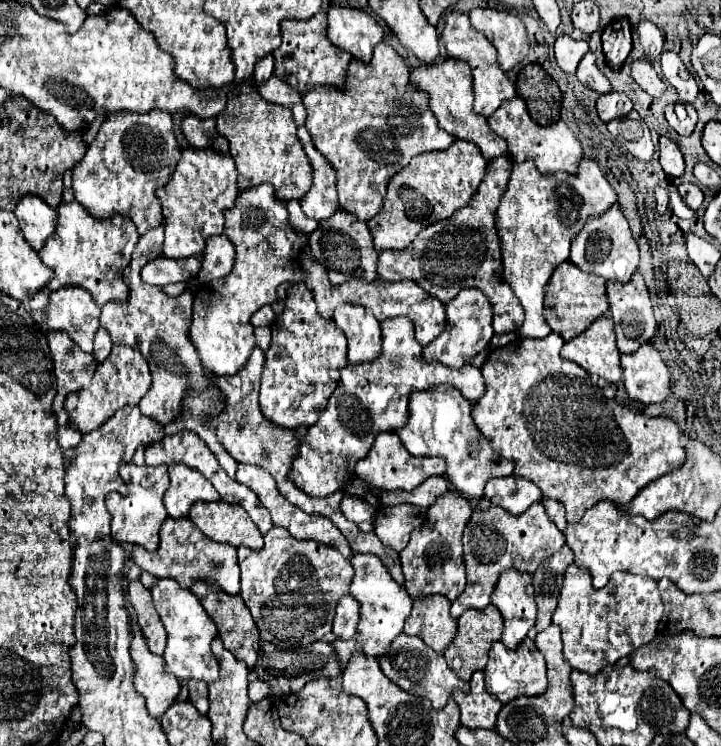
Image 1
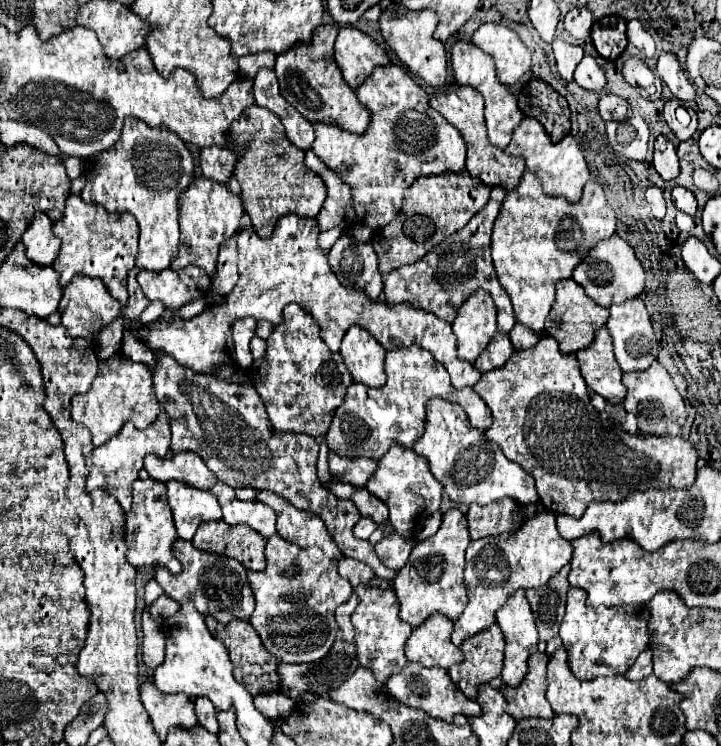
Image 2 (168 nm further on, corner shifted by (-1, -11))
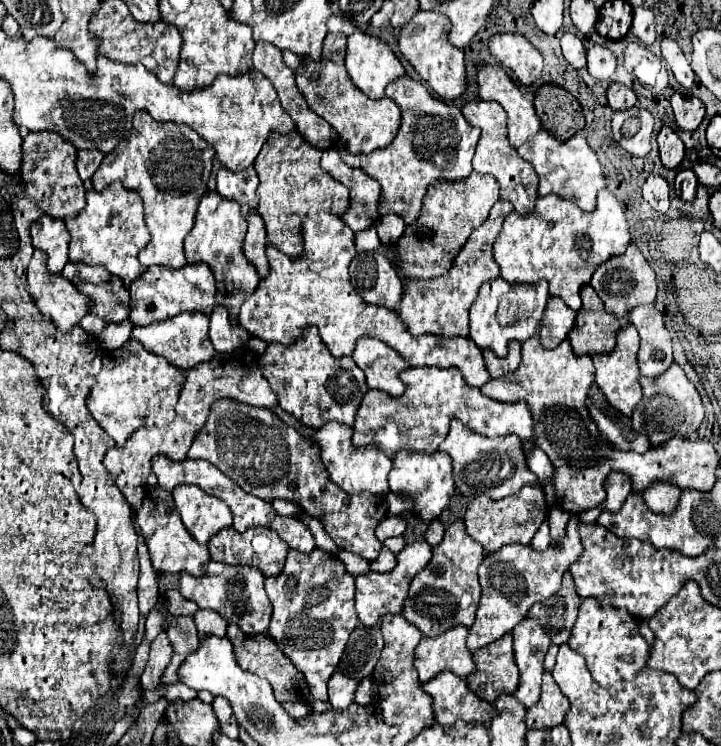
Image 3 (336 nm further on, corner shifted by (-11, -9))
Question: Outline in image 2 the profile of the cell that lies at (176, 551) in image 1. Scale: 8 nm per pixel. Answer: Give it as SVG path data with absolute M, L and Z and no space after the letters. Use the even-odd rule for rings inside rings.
M181 538L173 542L173 554L183 564L183 570L179 574L171 574L165 568L155 570L155 580L159 582L159 586L163 588L167 596L171 596L179 604L193 602L201 614L205 616L209 614L217 618L221 624L227 624L235 616L249 618L249 614L255 608L255 602L253 602L253 592L251 592L251 586L247 582L245 568L241 562L229 560L225 556L201 552L193 548L189 540L181 540Z

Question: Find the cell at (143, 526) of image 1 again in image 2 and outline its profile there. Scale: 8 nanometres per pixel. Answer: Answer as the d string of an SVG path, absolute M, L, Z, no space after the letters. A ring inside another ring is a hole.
M147 478L137 480L133 484L133 508L125 516L125 544L127 544L127 560L133 566L165 566L173 574L181 570L179 560L175 560L171 552L171 544L177 538L171 508L167 504L167 486Z

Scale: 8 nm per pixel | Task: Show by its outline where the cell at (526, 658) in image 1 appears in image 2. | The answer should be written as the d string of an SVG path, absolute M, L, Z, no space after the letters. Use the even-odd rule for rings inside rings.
M535 652L529 658L529 672L525 674L525 680L517 688L505 688L503 684L497 686L499 692L505 696L505 710L515 718L523 720L527 716L539 716L539 718L551 718L553 710L545 698L547 690L547 656L543 652Z

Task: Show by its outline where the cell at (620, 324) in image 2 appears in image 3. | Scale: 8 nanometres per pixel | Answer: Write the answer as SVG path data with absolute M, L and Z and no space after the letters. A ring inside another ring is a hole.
M637 306L629 312L631 324L637 328L641 348L637 354L643 376L655 378L673 364L671 336L663 324L663 316L655 306Z

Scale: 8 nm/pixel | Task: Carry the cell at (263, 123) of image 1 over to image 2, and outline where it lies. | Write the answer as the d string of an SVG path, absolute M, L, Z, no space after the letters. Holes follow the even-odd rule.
M253 104L229 128L227 142L229 150L237 156L233 174L241 184L243 210L249 214L259 236L269 236L279 216L317 216L327 194L325 184L303 164L305 152L287 140L279 116L273 116L267 108Z

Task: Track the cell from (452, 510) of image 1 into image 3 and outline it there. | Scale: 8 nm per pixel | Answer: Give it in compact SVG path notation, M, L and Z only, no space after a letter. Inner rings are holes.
M461 520L451 524L445 530L443 542L433 548L433 558L427 568L413 578L403 616L415 624L423 636L439 636L447 632L449 626L471 626L475 622L475 610L481 598L477 568L483 558L483 546L473 542L465 530L465 524Z

